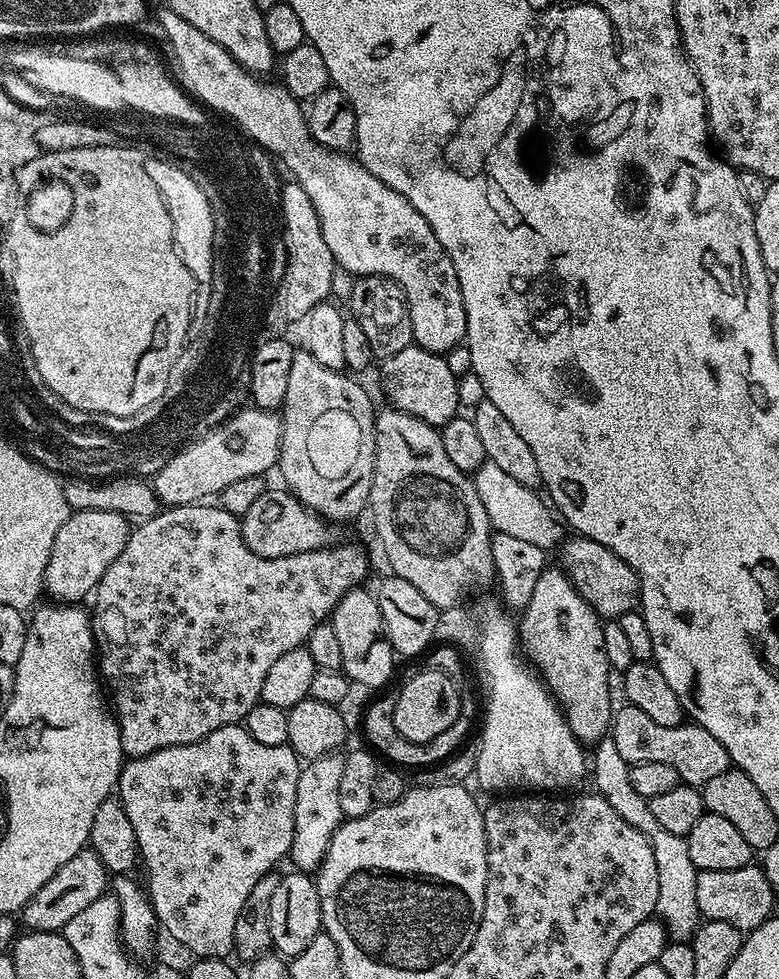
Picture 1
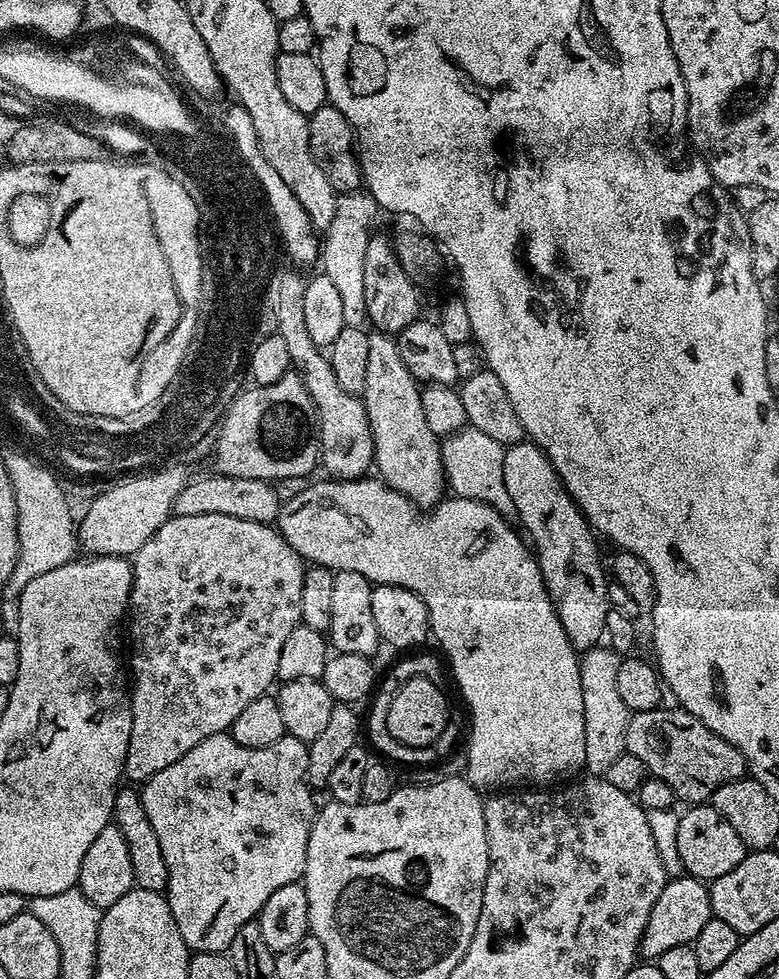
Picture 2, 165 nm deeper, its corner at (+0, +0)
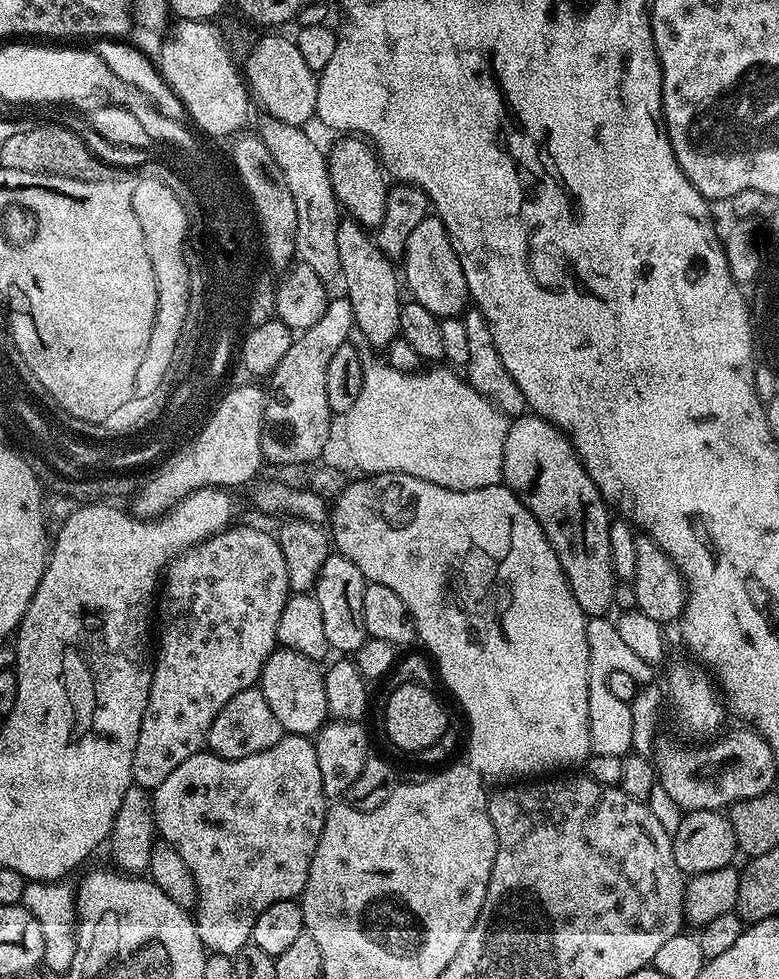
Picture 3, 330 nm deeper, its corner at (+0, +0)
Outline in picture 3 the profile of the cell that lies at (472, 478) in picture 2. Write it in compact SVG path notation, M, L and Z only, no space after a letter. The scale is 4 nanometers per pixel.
M372 350L361 351L364 363L362 390L343 419L348 456L361 468L361 473L410 474L410 478L422 478L422 482L434 482L434 486L459 492L501 483L509 417L499 412L485 396L478 394L478 390L474 390L474 386L451 367L428 366L423 370L404 372L383 359L376 360L375 355L377 353Z

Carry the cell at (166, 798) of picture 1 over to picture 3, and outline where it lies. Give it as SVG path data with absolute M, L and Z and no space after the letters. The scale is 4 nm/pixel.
M286 734L270 750L262 750L258 754L250 754L250 758L238 758L227 760L207 750L201 750L186 758L182 766L177 766L171 774L166 777L166 782L158 786L151 793L152 814L156 818L156 831L165 842L174 846L178 854L182 854L182 862L190 866L190 874L194 876L198 898L194 909L194 919L198 938L204 943L209 953L217 956L235 956L242 946L249 944L254 930L254 922L266 906L274 906L274 902L283 900L296 900L306 886L306 878L310 870L310 862L314 858L314 850L320 841L320 835L324 829L324 814L326 811L326 797L322 790L322 774L318 770L318 754L316 745L309 737L294 736Z

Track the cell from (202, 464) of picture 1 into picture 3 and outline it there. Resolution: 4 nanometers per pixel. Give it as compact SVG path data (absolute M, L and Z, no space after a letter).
M347 298L329 299L326 310L314 326L303 329L293 339L290 350L286 350L282 362L273 370L270 383L272 392L267 397L264 405L264 437L262 438L262 450L264 459L271 464L308 464L319 461L324 447L328 444L328 431L332 428L334 413L330 410L330 402L326 402L326 366L330 366L330 358L334 358L334 350L338 346L349 343L351 332L354 332L356 319L352 313L352 306Z

